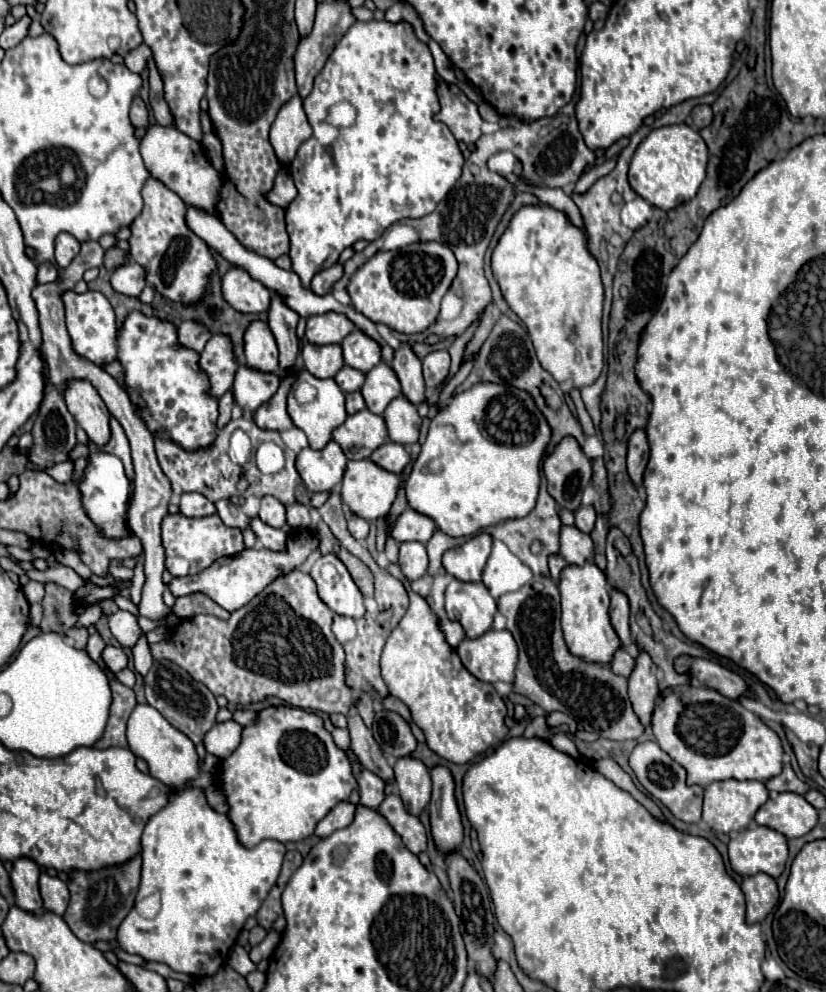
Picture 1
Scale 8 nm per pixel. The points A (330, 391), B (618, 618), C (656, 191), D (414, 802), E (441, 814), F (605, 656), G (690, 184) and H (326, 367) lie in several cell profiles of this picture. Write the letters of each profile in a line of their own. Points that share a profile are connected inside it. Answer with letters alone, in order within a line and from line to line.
A
B
C G
D
E
F
H

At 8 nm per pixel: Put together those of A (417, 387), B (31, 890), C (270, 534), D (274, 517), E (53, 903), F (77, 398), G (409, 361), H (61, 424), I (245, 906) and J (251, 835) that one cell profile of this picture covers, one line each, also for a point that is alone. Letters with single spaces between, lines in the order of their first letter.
A G
B
C
D
E
F
H
I
J

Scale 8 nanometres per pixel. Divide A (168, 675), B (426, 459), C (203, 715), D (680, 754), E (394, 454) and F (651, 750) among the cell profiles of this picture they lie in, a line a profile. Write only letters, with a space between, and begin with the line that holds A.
A C
B
D
E
F

